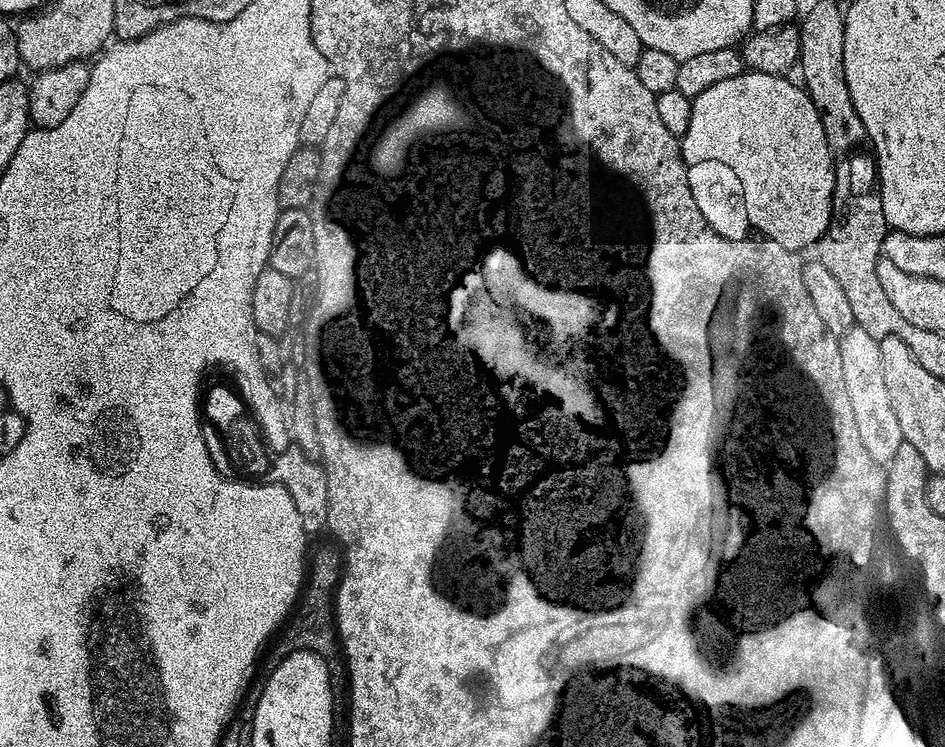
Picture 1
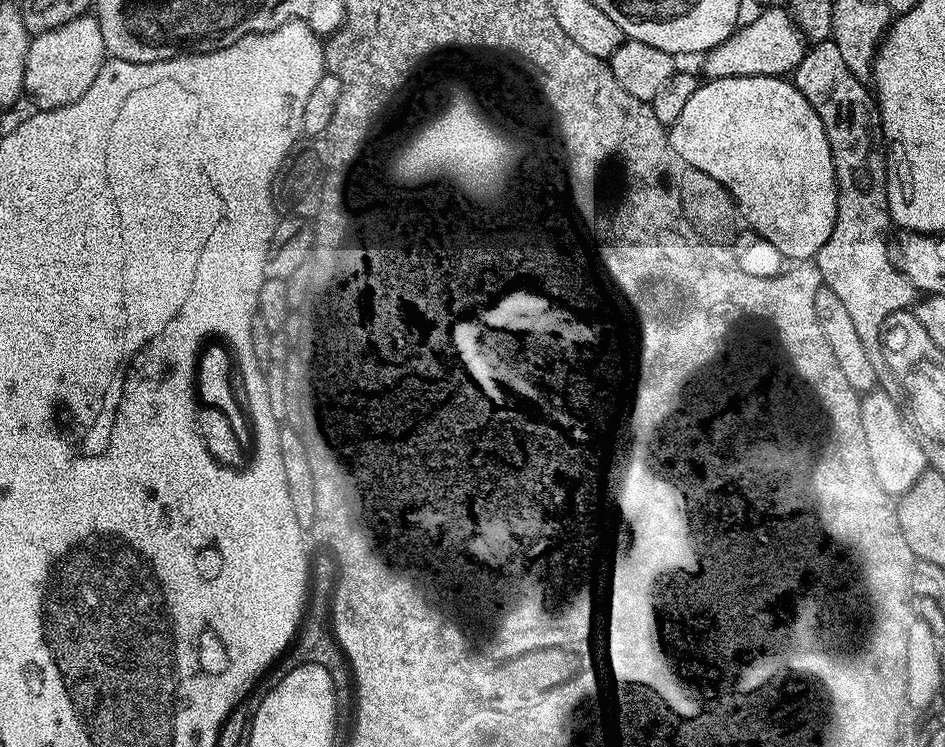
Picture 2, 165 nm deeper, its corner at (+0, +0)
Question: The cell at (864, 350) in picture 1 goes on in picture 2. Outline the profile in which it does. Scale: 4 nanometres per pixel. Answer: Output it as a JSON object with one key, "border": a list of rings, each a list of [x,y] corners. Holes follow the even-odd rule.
{"border":[[[873,390],[860,400],[862,431],[866,436],[872,474],[882,486],[885,494],[899,498],[914,486],[914,482],[926,469],[922,446],[913,435],[905,413],[880,390]],[[901,410],[901,413],[900,413]]]}

